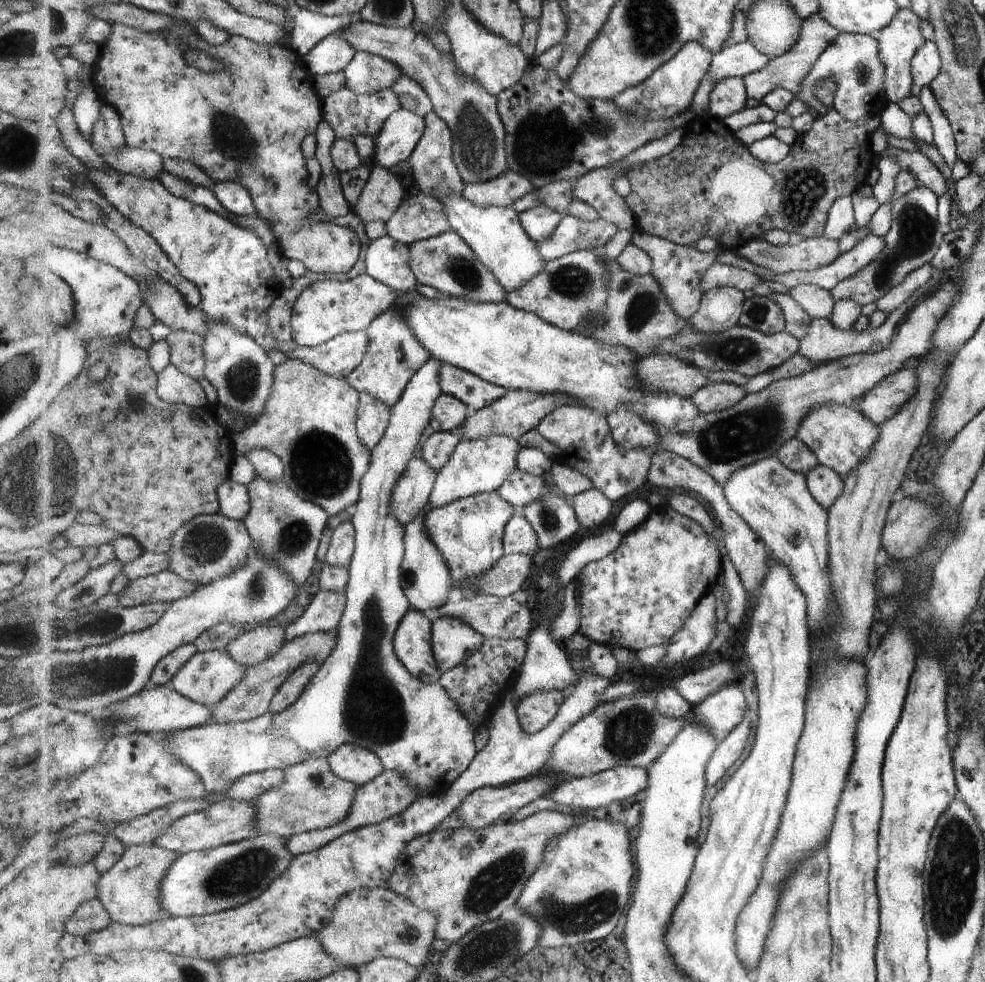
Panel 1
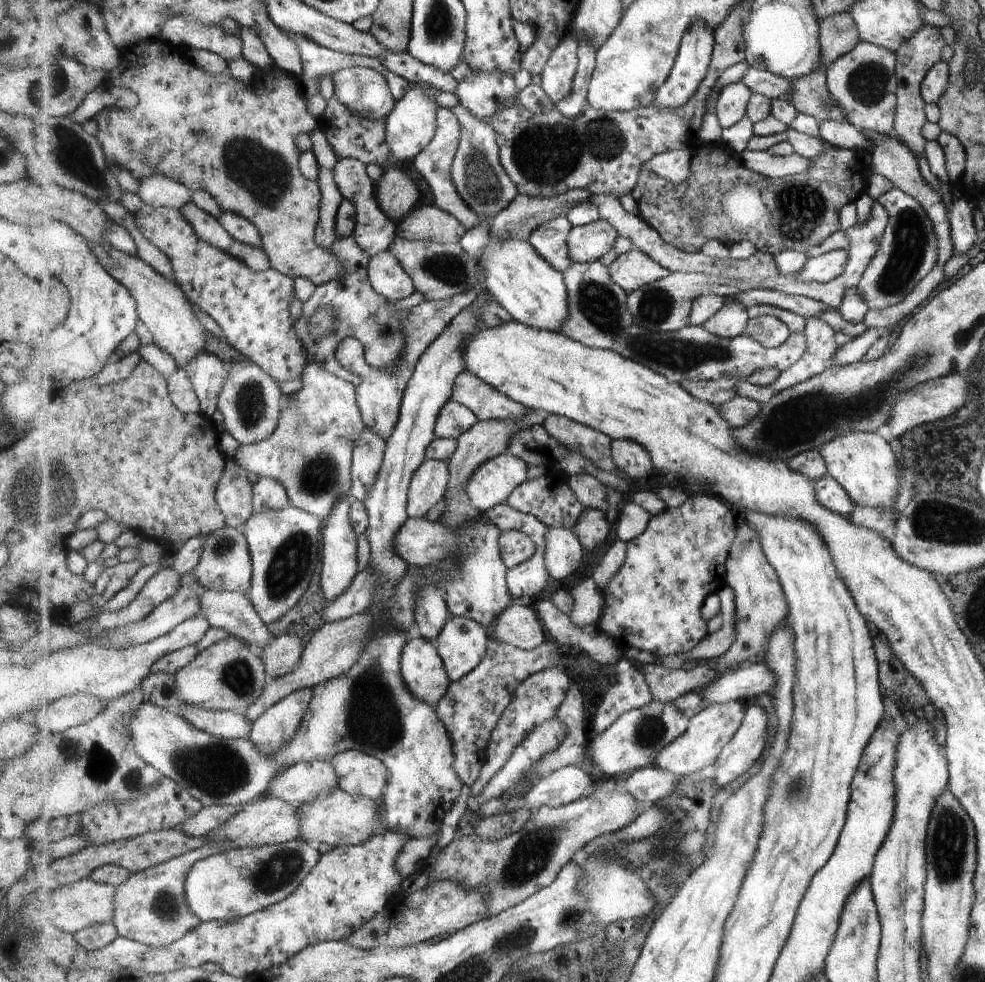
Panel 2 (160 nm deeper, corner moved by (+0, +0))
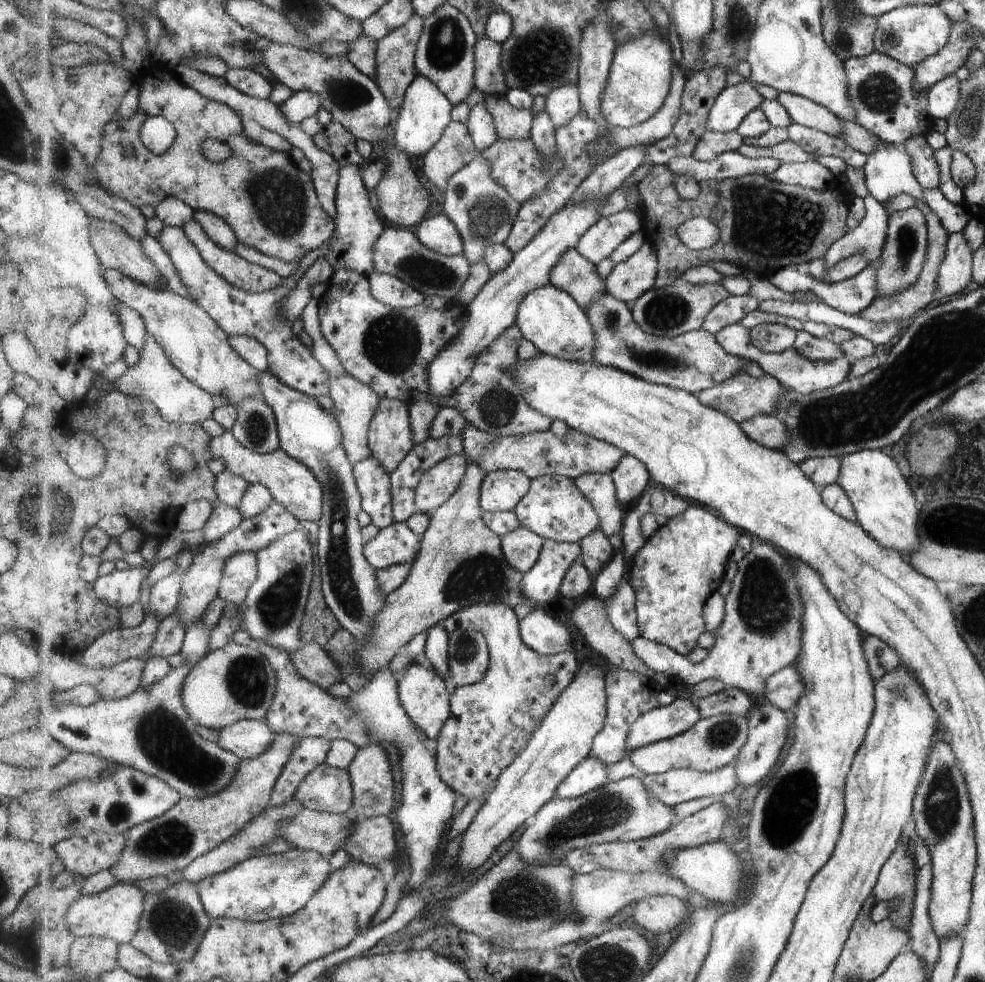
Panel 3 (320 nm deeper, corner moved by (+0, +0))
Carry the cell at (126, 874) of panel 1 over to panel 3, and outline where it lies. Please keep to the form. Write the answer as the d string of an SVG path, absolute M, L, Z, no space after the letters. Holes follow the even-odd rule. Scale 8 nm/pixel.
M183 879L164 893L146 892L140 929L131 943L159 964L192 961L210 929L211 921L198 888Z

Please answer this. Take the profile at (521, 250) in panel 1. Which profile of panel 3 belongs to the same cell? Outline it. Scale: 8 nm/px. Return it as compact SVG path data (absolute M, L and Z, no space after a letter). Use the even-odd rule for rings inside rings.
M547 285L531 291L521 303L516 324L524 338L533 342L541 353L567 361L595 362L596 330L585 312L567 291Z

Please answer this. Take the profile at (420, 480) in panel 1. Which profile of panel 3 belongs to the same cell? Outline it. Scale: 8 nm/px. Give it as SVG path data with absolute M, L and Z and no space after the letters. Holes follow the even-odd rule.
M453 455L423 473L415 495L419 513L431 514L459 490L467 474L468 458Z

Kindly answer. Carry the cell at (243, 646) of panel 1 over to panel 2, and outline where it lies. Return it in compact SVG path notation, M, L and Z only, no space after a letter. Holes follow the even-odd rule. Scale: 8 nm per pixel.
M282 633L281 636L275 636L273 644L265 646L263 650L256 653L259 658L262 658L263 666L266 667L267 678L273 679L295 672L299 668L303 650L305 650L305 643L301 638Z

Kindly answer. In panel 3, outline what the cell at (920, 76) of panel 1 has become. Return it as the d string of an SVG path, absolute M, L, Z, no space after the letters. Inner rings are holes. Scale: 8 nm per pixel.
M949 75L929 88L926 103L931 120L949 118L957 106L959 83L953 75Z

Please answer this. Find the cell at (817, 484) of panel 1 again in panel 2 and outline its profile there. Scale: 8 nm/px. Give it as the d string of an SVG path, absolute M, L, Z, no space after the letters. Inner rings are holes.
M830 475L815 481L814 486L819 502L833 514L847 517L847 514L851 514L851 510L854 510L853 500Z

